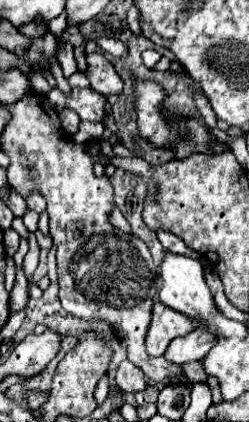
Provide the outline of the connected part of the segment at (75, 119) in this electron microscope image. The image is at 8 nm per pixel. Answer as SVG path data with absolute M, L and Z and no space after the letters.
M63 109L59 112L62 128L68 135L73 136L79 128L80 119L78 114L72 109Z

